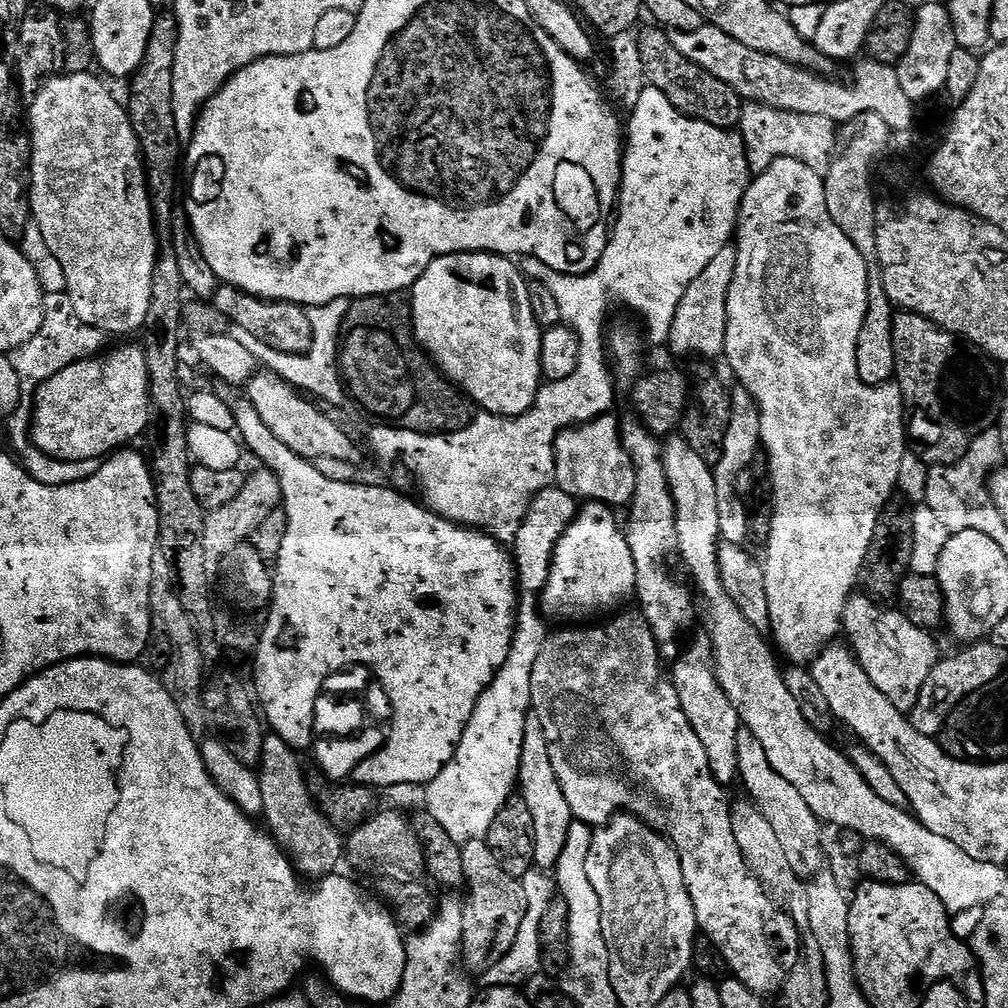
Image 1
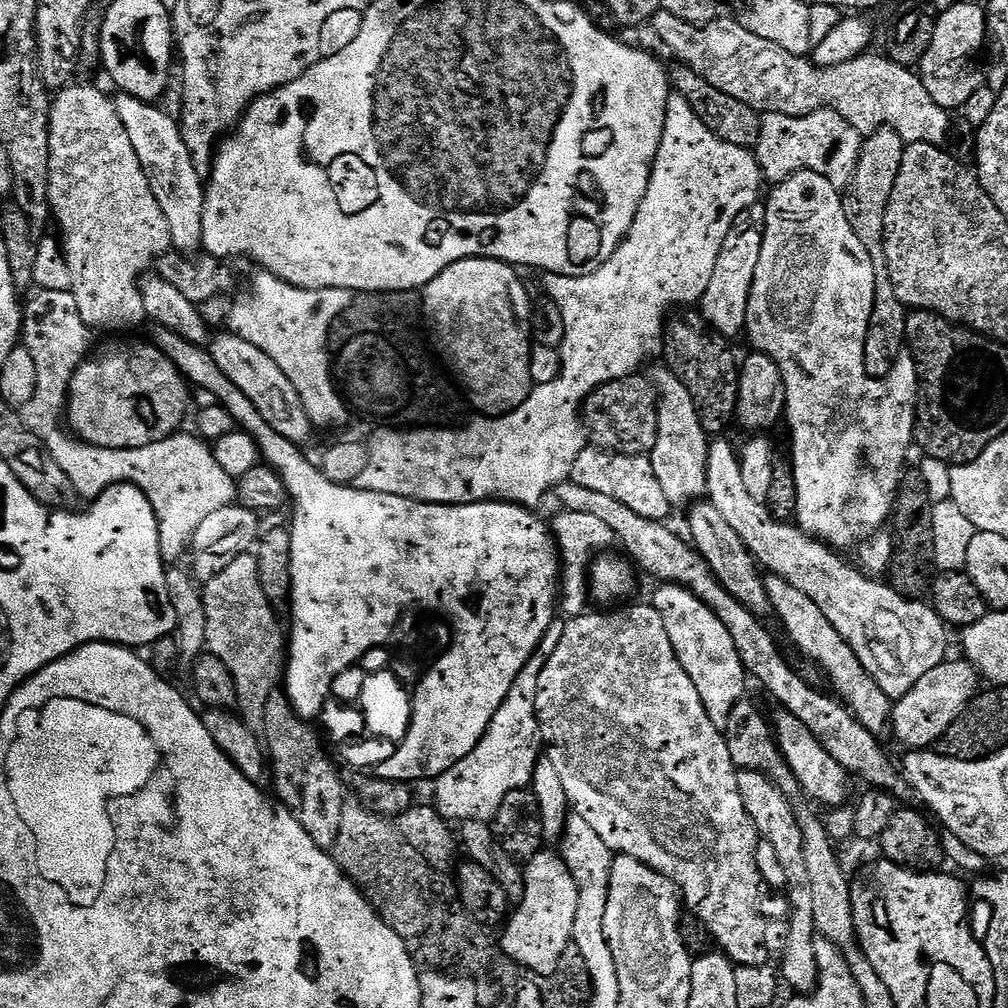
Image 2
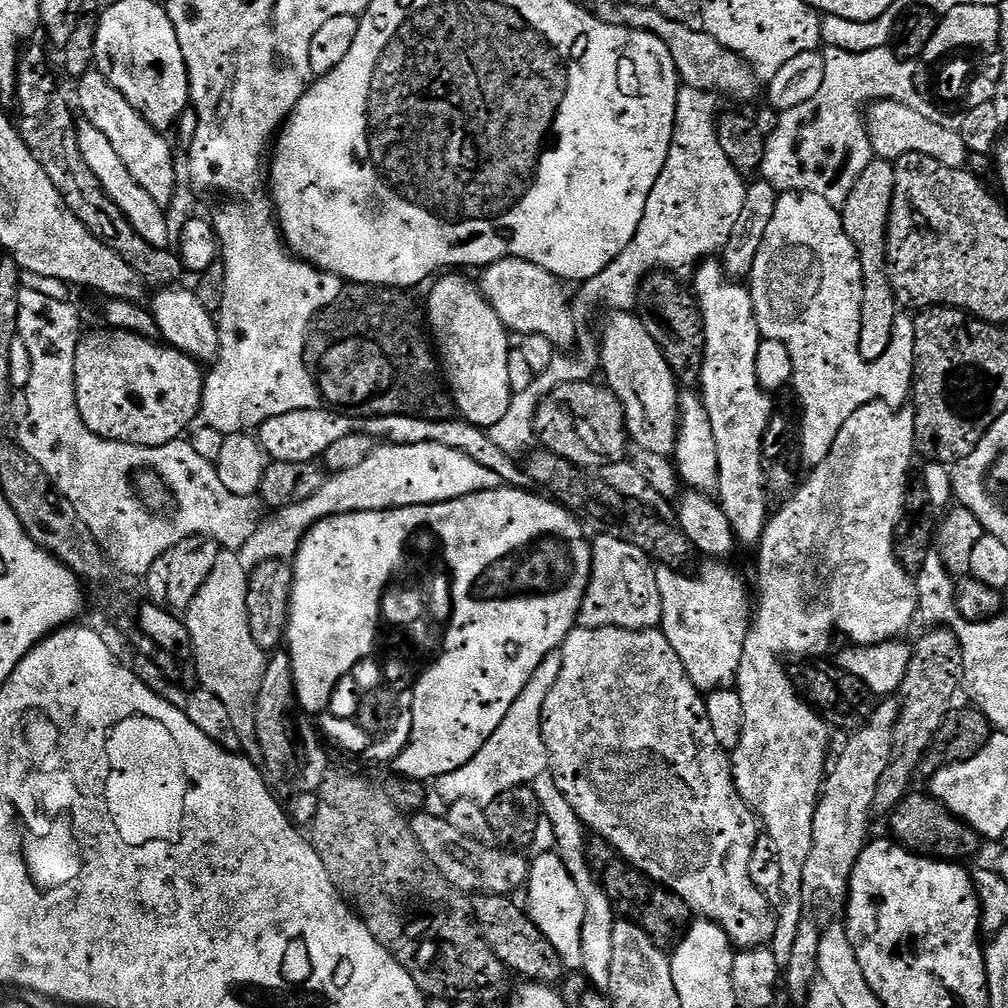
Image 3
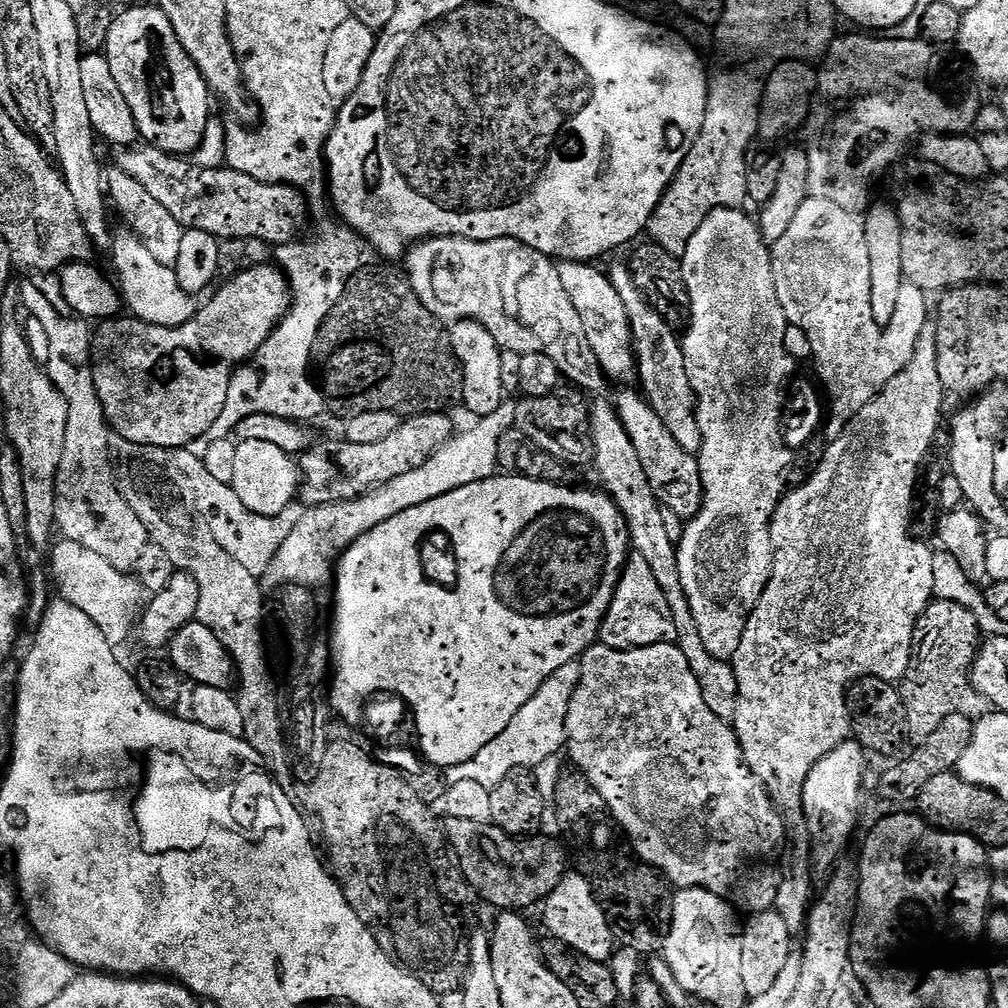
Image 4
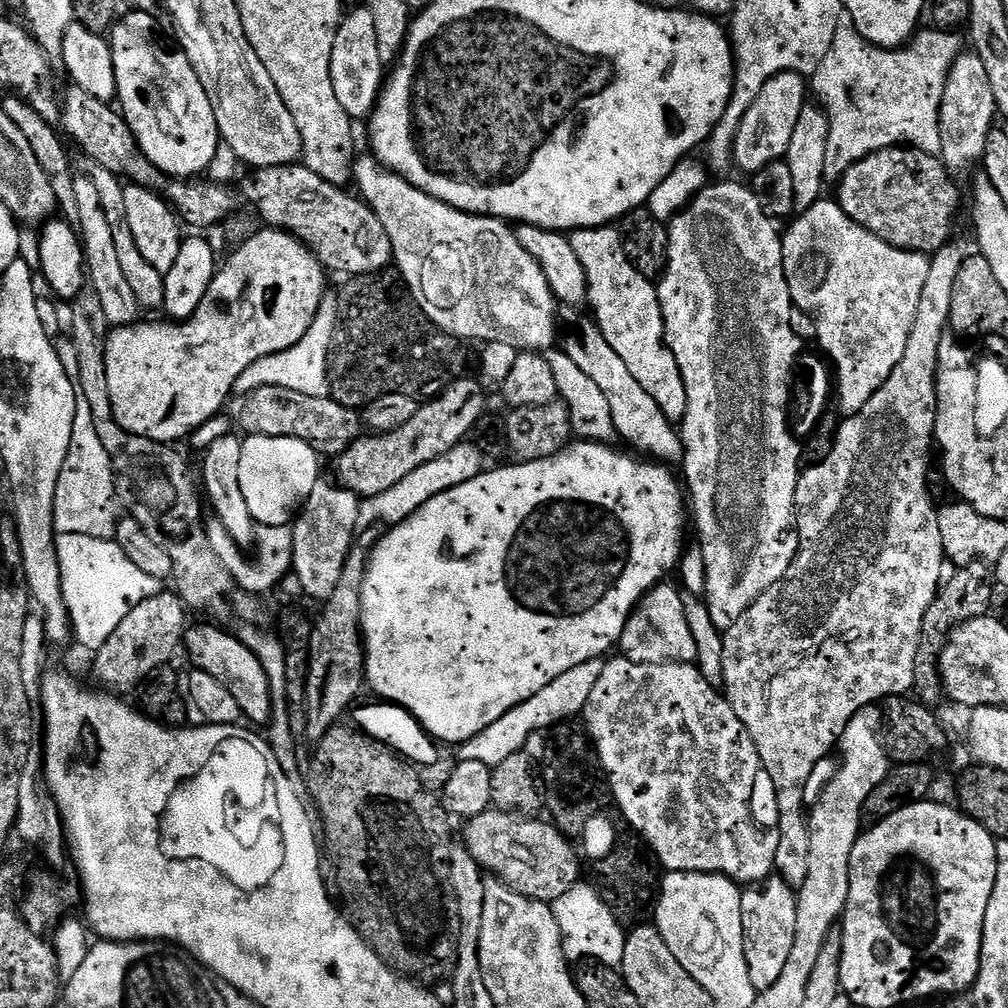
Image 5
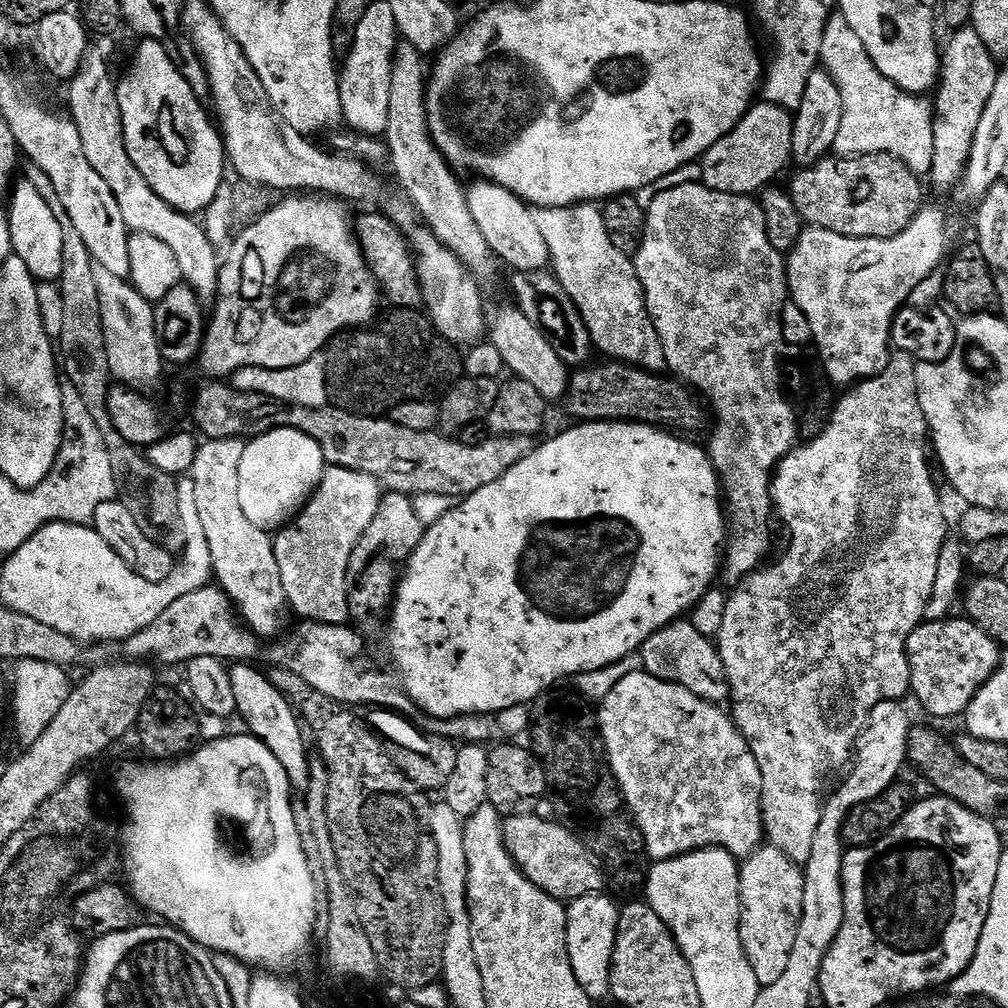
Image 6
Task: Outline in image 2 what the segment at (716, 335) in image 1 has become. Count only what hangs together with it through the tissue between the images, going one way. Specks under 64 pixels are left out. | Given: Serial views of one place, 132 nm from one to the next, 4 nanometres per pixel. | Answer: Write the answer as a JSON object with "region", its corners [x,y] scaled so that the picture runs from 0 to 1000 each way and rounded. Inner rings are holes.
{"region":[[[747,204],[741,210],[737,210],[724,224],[724,232],[720,232],[720,240],[716,240],[716,248],[712,252],[712,260],[708,260],[708,272],[704,272],[704,282],[700,284],[698,295],[692,303],[693,313],[699,322],[707,329],[719,334],[735,332],[738,329],[739,308],[742,304],[743,290],[746,287],[748,268],[752,266],[752,252],[758,235],[758,207]]]}

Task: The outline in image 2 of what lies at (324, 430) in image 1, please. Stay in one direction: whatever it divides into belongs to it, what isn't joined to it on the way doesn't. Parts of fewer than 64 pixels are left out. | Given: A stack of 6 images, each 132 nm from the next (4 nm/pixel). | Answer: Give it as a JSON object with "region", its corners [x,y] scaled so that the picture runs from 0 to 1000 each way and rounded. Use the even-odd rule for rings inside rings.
{"region":[[[227,327],[214,332],[209,334],[208,348],[212,359],[216,359],[216,367],[220,367],[220,371],[224,371],[224,375],[228,375],[228,379],[232,379],[232,383],[236,383],[236,387],[240,387],[248,399],[252,399],[256,411],[260,411],[268,424],[280,431],[280,435],[299,442],[305,441],[305,437],[312,429],[312,422],[293,390],[292,383],[288,381],[288,376],[284,375],[272,356]]]}

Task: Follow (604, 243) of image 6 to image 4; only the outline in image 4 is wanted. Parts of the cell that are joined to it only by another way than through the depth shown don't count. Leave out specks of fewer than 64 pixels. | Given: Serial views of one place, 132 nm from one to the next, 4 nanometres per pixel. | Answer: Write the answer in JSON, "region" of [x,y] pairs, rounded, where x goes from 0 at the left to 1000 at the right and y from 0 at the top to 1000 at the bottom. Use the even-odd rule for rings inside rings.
{"region":[[[622,261],[609,263],[605,266],[605,273],[609,288],[613,288],[627,320],[633,375],[635,379],[639,379],[638,392],[653,411],[653,415],[661,419],[661,427],[665,427],[665,431],[673,435],[673,442],[677,442],[685,449],[693,449],[698,436],[693,416],[690,413],[690,389],[687,386],[687,376],[679,358],[679,343],[676,334],[673,329],[671,333],[670,327],[667,326],[670,324],[661,314],[652,306],[647,305],[644,295],[628,276],[626,265]]]}

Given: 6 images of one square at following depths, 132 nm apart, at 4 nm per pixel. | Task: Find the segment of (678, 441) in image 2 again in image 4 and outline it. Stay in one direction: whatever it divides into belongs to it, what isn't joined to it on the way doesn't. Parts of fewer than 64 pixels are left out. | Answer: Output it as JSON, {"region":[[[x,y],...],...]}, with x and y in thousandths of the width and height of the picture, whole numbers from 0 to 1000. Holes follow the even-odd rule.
{"region":[[[559,259],[555,263],[558,282],[563,286],[569,306],[575,310],[577,321],[581,323],[581,333],[585,335],[585,343],[593,360],[610,378],[613,376],[619,377],[615,379],[627,379],[633,373],[627,320],[613,288],[609,288],[606,273],[602,269],[594,270],[591,265],[587,260]]]}

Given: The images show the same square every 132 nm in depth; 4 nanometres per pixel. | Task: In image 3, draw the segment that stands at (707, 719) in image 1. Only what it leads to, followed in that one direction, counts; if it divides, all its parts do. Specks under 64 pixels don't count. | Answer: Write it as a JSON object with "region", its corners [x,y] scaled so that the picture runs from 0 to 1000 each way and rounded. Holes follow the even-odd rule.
{"region":[[[702,558],[691,571],[667,562],[651,564],[657,589],[657,626],[681,661],[695,688],[721,683],[734,664],[748,599],[742,596],[738,575],[722,558]]]}

